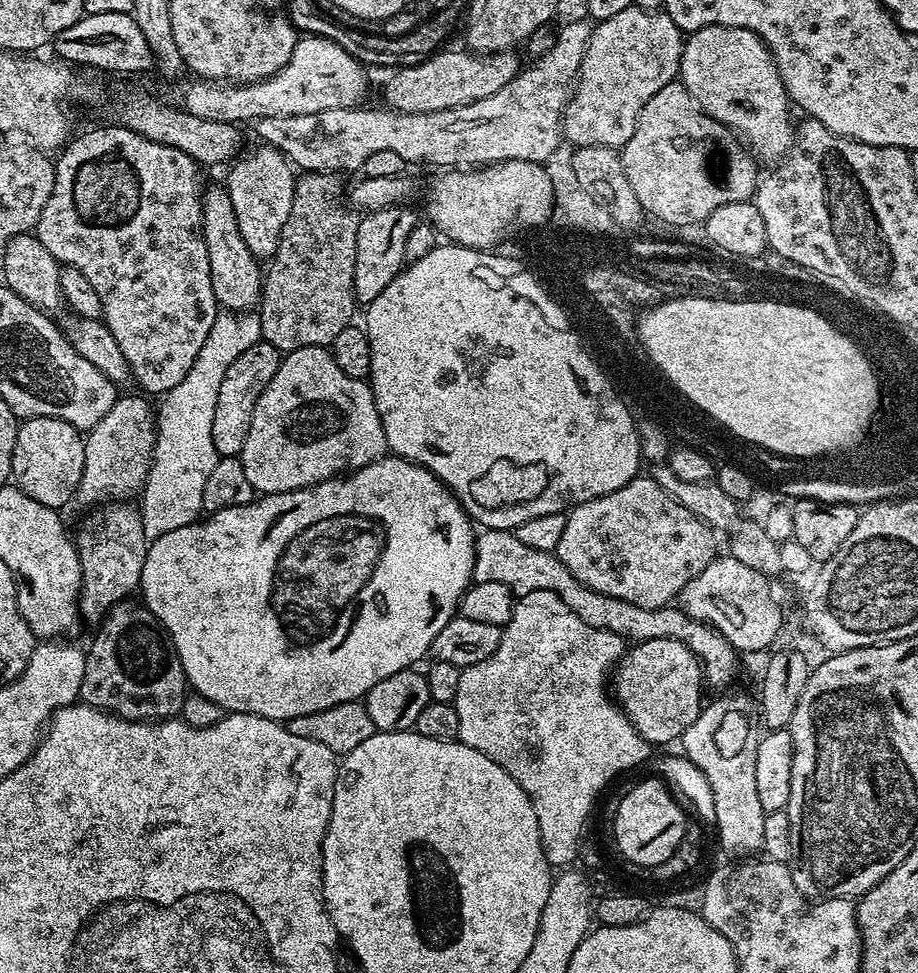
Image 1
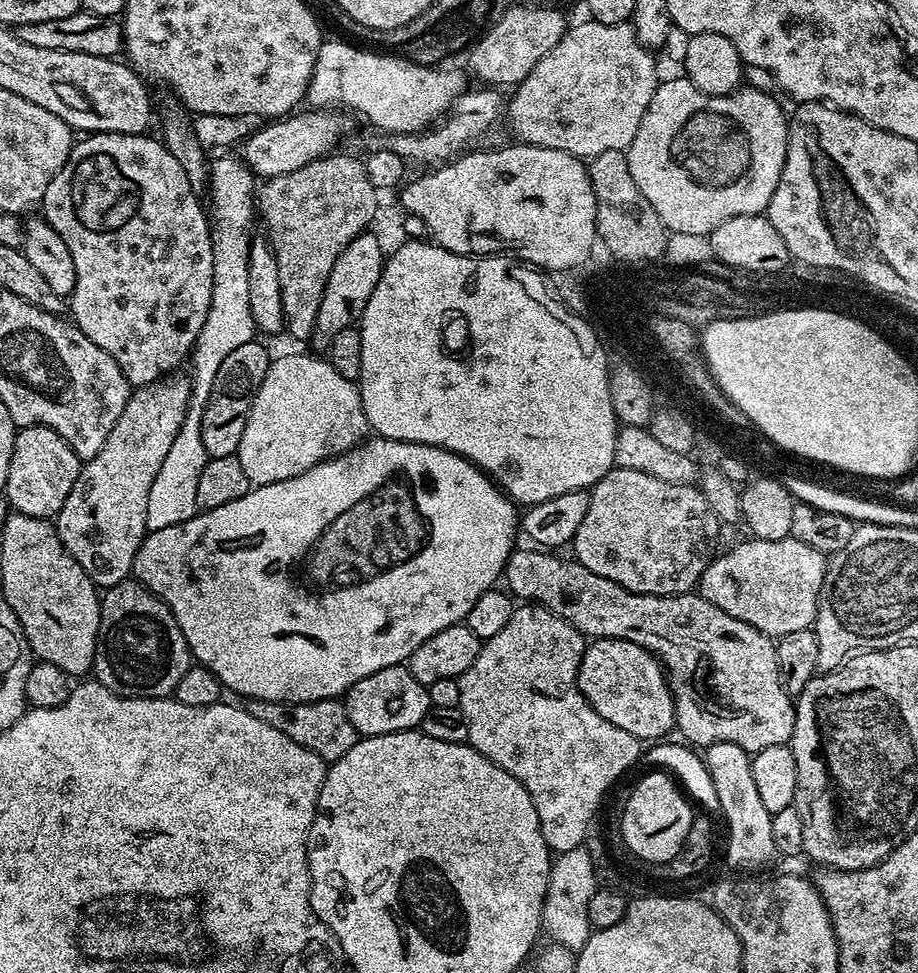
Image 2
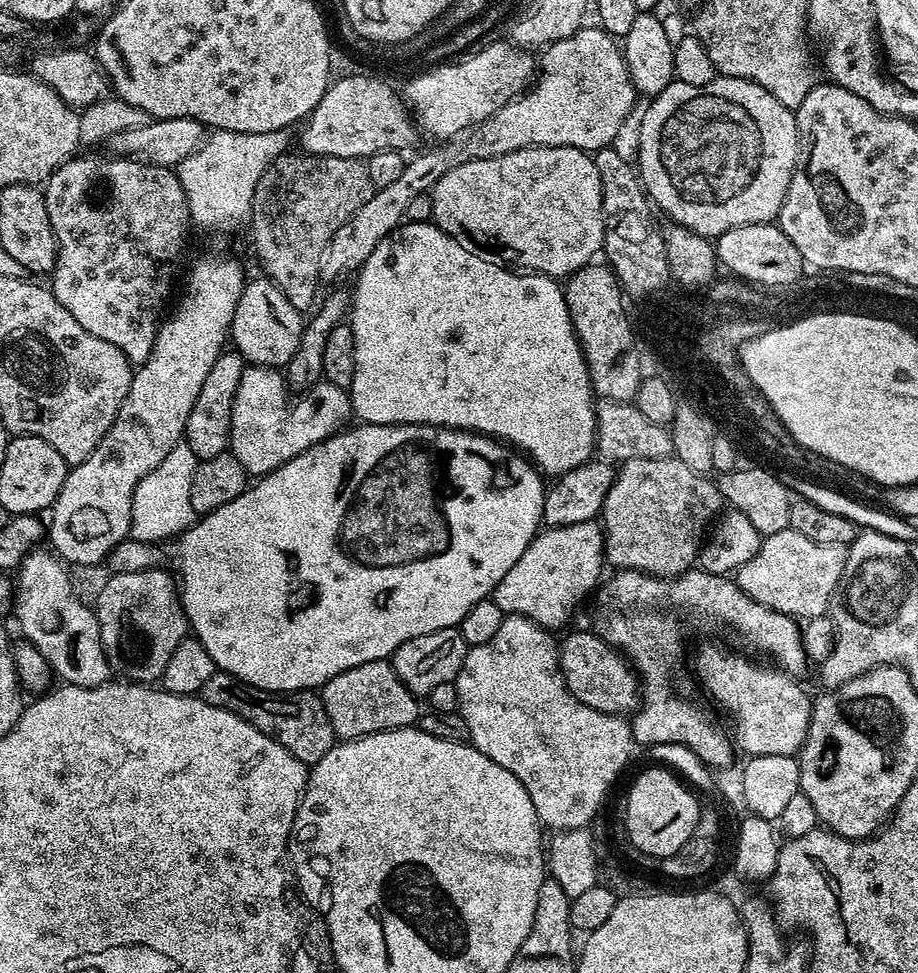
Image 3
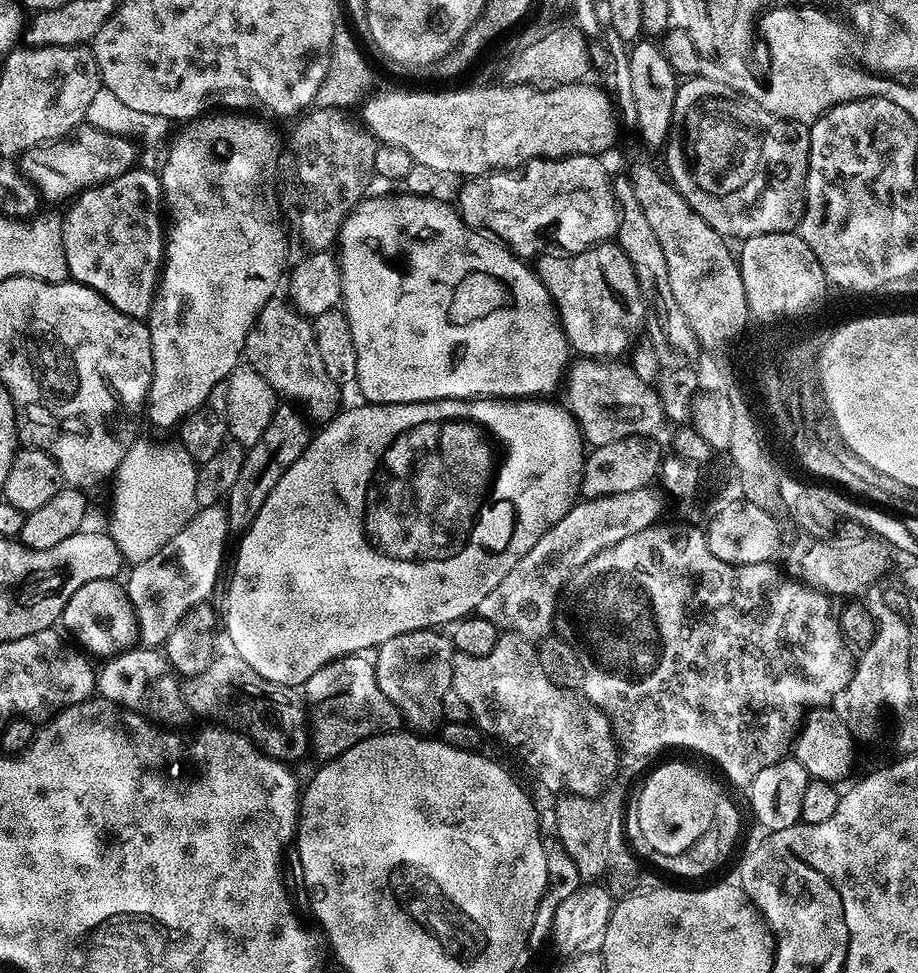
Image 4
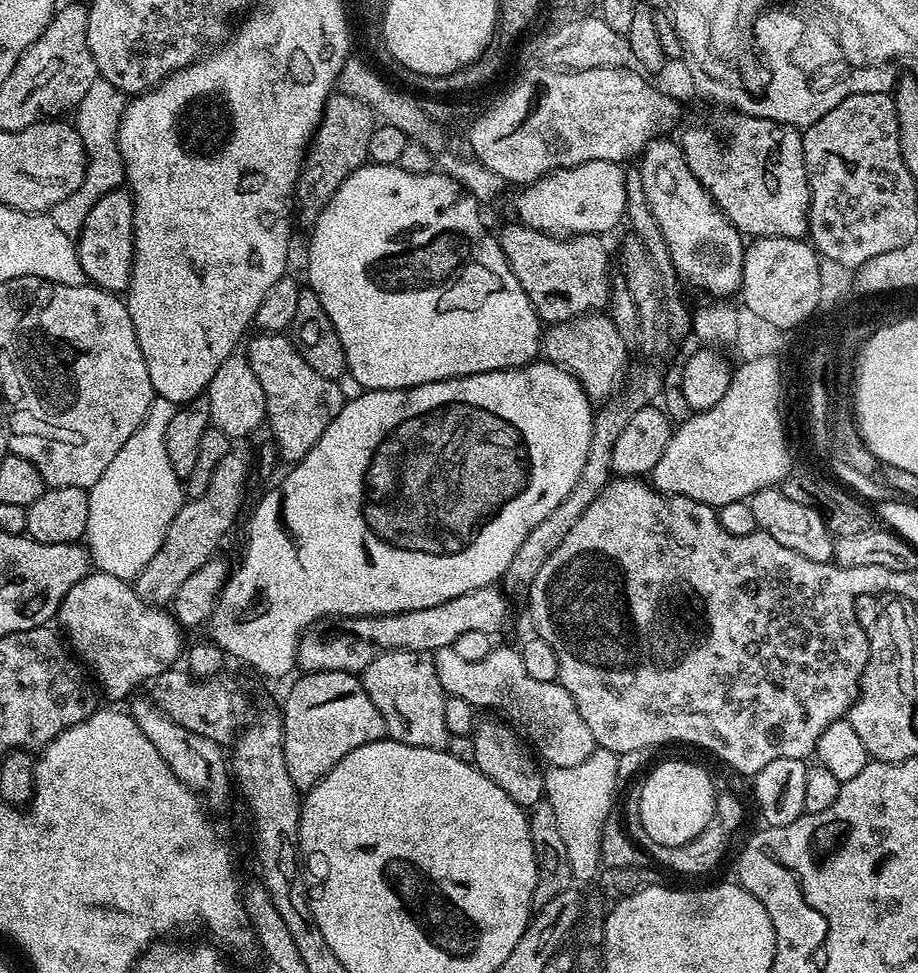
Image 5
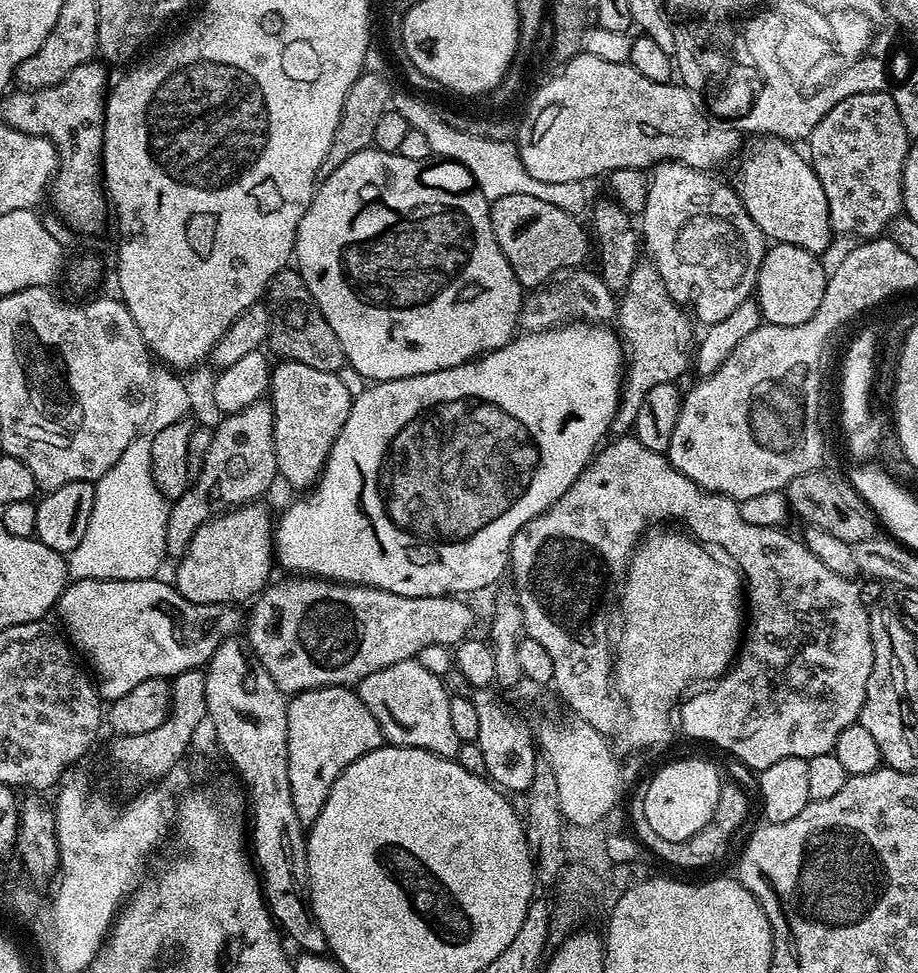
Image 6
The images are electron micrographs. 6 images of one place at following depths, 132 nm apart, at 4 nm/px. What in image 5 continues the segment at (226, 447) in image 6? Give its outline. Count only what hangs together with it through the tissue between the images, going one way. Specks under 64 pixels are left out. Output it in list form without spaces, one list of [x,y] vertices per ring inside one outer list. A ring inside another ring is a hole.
[[[239,450],[228,452],[226,458],[218,462],[218,470],[214,470],[214,478],[210,478],[206,494],[188,500],[180,507],[178,514],[174,514],[174,522],[170,522],[170,530],[166,530],[166,538],[162,538],[162,546],[158,546],[158,554],[154,554],[154,558],[142,566],[134,581],[136,592],[145,603],[171,605],[186,578],[190,578],[194,570],[217,555],[216,547],[223,542],[224,535],[240,516],[240,507],[244,504],[244,483],[247,480],[247,458]]]

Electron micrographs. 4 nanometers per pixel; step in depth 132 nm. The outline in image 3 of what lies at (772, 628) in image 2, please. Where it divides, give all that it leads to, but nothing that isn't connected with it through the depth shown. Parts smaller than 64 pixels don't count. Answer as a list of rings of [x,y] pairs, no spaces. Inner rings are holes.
[[[789,526],[764,536],[757,553],[735,571],[734,579],[754,602],[784,616],[811,618],[829,611],[845,579],[847,562],[848,548],[843,543],[819,544],[810,539],[807,531]]]

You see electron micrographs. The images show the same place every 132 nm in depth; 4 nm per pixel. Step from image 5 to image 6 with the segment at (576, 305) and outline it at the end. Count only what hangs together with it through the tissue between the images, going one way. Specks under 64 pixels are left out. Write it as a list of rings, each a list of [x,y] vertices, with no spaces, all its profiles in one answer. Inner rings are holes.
[[[506,194],[506,198],[491,201],[488,213],[494,238],[502,254],[506,254],[506,262],[510,262],[510,270],[514,270],[521,289],[535,290],[565,270],[579,269],[583,265],[580,263],[590,256],[590,236],[585,225],[583,228],[573,213],[550,206],[542,198]]]

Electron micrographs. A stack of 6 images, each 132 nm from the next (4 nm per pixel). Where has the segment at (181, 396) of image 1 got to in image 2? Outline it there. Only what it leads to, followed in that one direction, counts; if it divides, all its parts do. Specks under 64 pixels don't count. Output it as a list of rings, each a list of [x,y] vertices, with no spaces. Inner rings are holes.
[[[220,154],[211,161],[206,185],[207,195],[212,195],[210,204],[210,231],[212,233],[212,254],[214,256],[214,290],[210,298],[210,310],[206,314],[206,322],[198,334],[196,343],[190,353],[190,383],[192,398],[188,406],[188,413],[184,424],[178,430],[178,438],[174,438],[166,458],[162,461],[162,470],[154,478],[154,486],[150,486],[150,498],[146,502],[146,522],[148,532],[162,530],[162,526],[174,526],[186,522],[190,517],[197,515],[196,499],[198,498],[198,478],[210,457],[206,454],[206,446],[202,446],[200,433],[200,411],[210,396],[210,386],[214,384],[214,377],[218,374],[218,366],[222,366],[222,358],[235,350],[237,346],[246,346],[257,335],[258,329],[254,318],[250,314],[250,274],[248,273],[248,259],[250,246],[254,239],[252,233],[252,216],[254,220],[254,201],[258,196],[258,180],[251,168],[244,163],[239,155]]]

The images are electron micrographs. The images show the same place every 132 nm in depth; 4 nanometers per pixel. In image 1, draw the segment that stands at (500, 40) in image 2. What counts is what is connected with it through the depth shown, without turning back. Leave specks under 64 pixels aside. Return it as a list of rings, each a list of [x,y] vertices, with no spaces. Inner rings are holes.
[[[441,50],[413,67],[397,69],[384,86],[383,100],[393,111],[404,113],[432,113],[473,104],[502,89],[521,71],[516,52],[473,53]]]

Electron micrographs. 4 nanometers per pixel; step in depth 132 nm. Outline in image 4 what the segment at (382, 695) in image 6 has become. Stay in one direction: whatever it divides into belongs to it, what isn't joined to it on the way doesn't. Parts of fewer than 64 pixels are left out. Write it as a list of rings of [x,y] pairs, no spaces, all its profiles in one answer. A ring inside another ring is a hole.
[[[430,627],[398,634],[398,638],[390,638],[374,652],[378,686],[398,706],[403,723],[420,734],[431,733],[428,731],[444,720],[442,698],[452,688],[452,659],[458,653],[451,635],[440,632]]]

